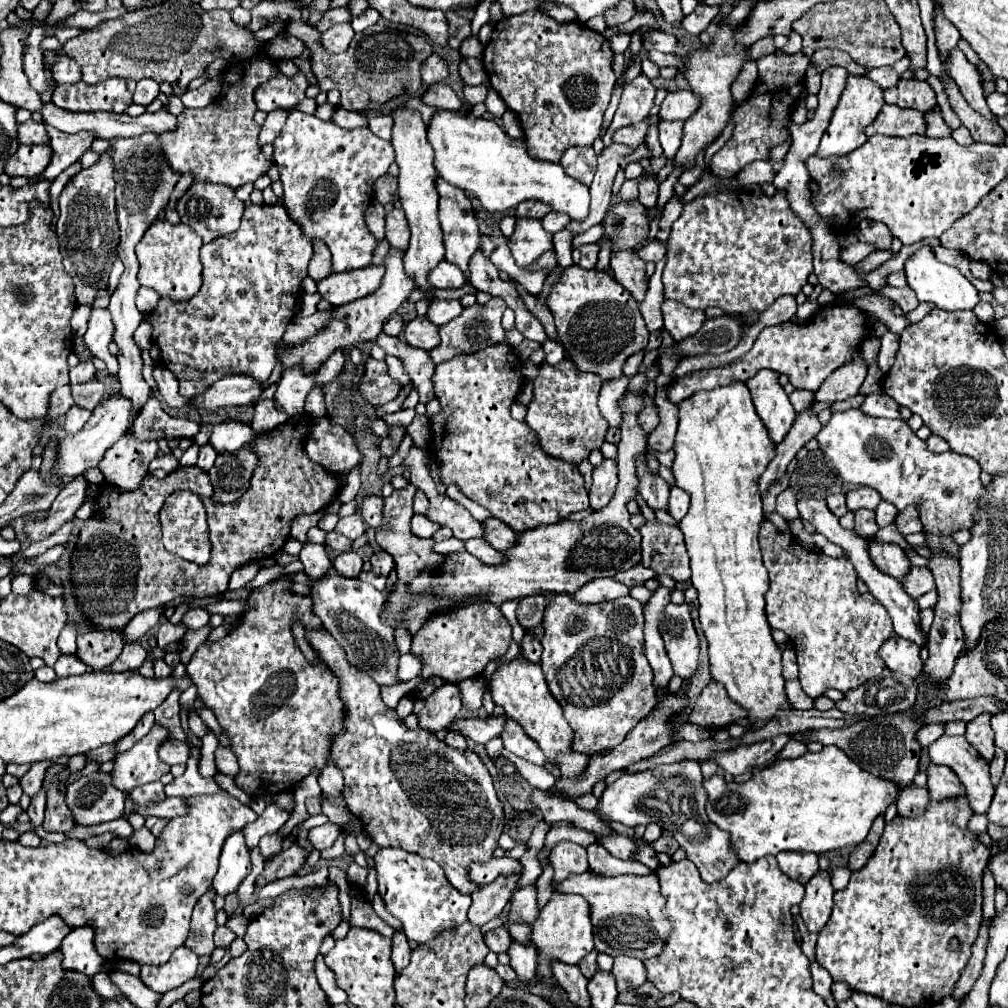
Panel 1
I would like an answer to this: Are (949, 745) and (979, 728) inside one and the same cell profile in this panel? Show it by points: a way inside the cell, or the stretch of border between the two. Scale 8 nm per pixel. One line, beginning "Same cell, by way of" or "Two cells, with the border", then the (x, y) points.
Two cells, with the border (965, 735), (965, 738), (973, 745), (978, 755), (982, 756), (983, 760), (989, 764)

